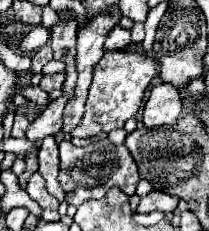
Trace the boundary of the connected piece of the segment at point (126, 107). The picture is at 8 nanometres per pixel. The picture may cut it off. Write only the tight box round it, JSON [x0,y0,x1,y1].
[70,52,156,138]

